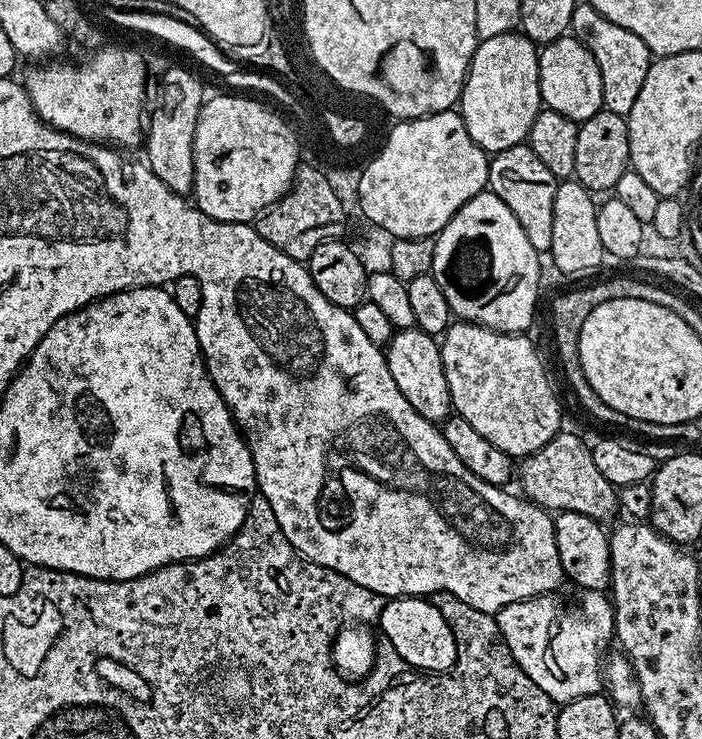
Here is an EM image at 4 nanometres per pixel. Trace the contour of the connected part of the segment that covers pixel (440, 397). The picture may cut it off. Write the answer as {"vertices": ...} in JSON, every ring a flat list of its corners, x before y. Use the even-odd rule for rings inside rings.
{"vertices":[[418,327,393,331,392,340,386,345,386,359,398,390,406,394,406,402,410,402,410,406,414,406,414,410,422,414,422,418,439,425,453,415,450,386,446,382,437,337,426,334]]}

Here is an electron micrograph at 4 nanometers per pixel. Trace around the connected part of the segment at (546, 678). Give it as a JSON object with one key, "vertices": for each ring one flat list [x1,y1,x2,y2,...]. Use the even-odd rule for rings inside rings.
{"vertices":[[549,594,537,596,534,600,514,602,495,613,494,619,520,669,550,699,563,706,571,700,601,691,602,655,596,649,596,636,600,640,607,636,609,639,614,628,614,612,611,607,605,606,600,612,600,620,594,621,592,628,588,628,586,621,567,612,556,598]]}

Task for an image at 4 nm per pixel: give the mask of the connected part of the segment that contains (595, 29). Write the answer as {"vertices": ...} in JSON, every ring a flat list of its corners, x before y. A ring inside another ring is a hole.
{"vertices":[[586,2,577,3,572,15,571,35,575,36,590,54,594,54,594,62,598,62,598,70,602,74,602,98,607,111,625,118,634,110,634,101,642,91,642,82,646,82,646,74,653,62,652,51,630,30,618,26,618,22,610,22,594,6]]}

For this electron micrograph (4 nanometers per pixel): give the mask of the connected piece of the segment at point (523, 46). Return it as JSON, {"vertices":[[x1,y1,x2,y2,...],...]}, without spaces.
{"vertices":[[523,31,497,34,477,43,468,66,468,78,460,91,458,111,479,148,495,154,527,141,530,126,542,107,539,65,537,45]]}

